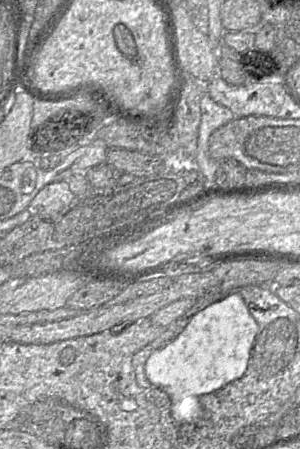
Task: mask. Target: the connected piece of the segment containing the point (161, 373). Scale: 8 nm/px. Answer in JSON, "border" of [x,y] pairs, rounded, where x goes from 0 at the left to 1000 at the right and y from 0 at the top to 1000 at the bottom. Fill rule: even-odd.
{"border":[[[793,653],[763,657],[663,693],[577,759],[517,780],[487,806],[483,833],[500,853],[553,871],[580,898],[600,898],[647,918],[650,902],[667,906],[663,882],[717,873],[813,835],[857,739],[860,722],[813,666]]]}

